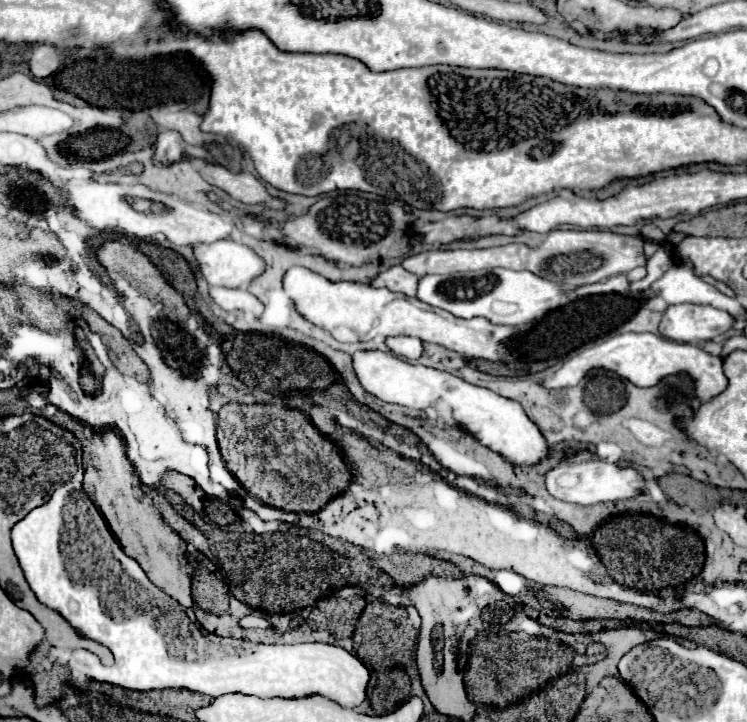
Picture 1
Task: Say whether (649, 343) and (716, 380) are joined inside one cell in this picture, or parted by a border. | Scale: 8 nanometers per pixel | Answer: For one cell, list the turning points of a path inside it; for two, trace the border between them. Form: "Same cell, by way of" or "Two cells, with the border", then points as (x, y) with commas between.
Same cell, by way of (687, 355)

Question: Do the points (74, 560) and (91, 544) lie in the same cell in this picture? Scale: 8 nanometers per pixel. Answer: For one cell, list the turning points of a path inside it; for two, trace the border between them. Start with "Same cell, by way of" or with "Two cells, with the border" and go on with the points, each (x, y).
Same cell, by way of (86, 555)

